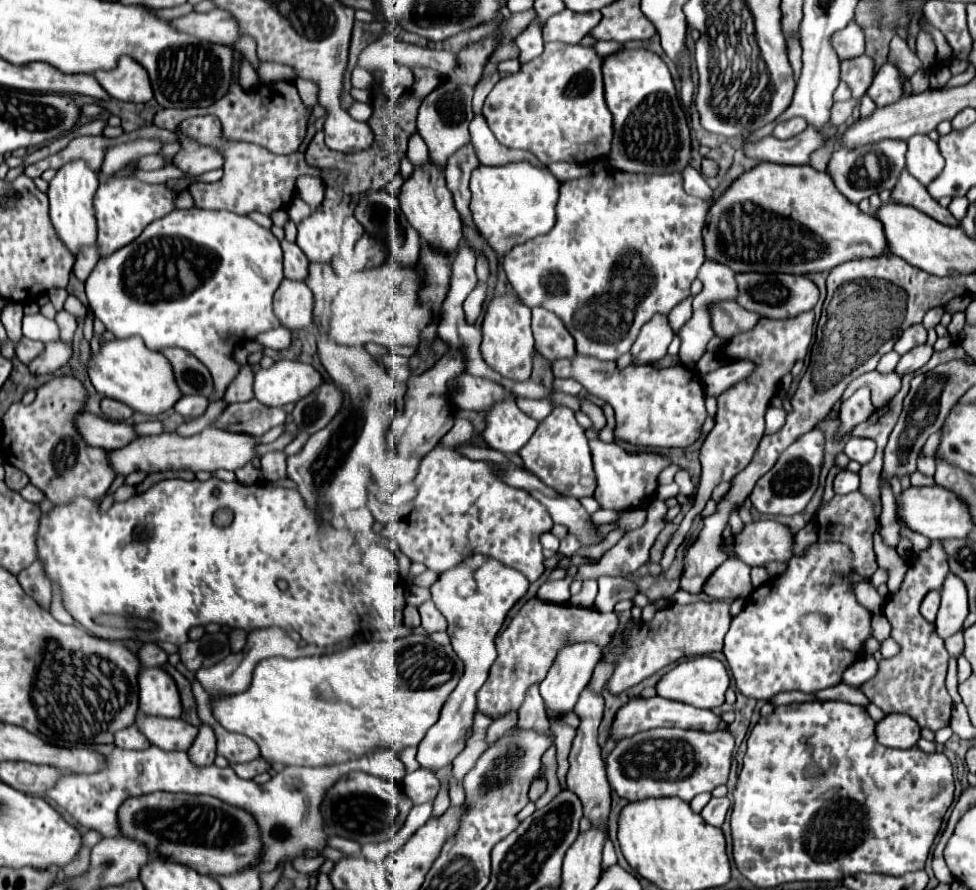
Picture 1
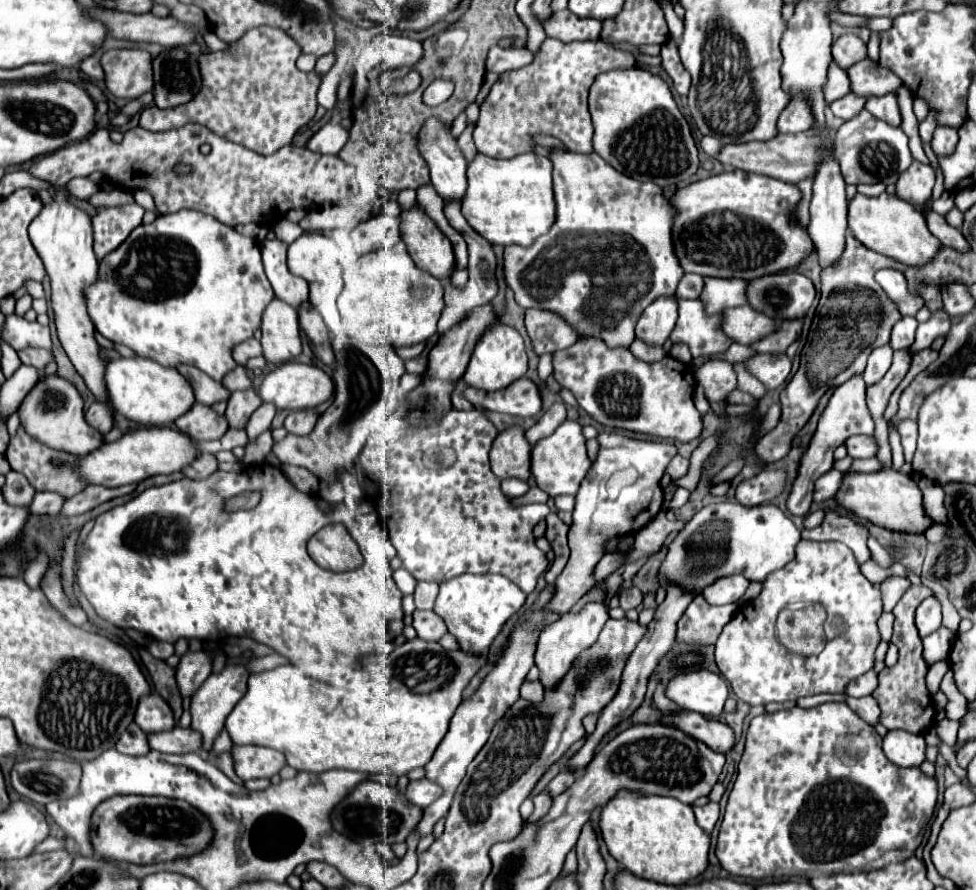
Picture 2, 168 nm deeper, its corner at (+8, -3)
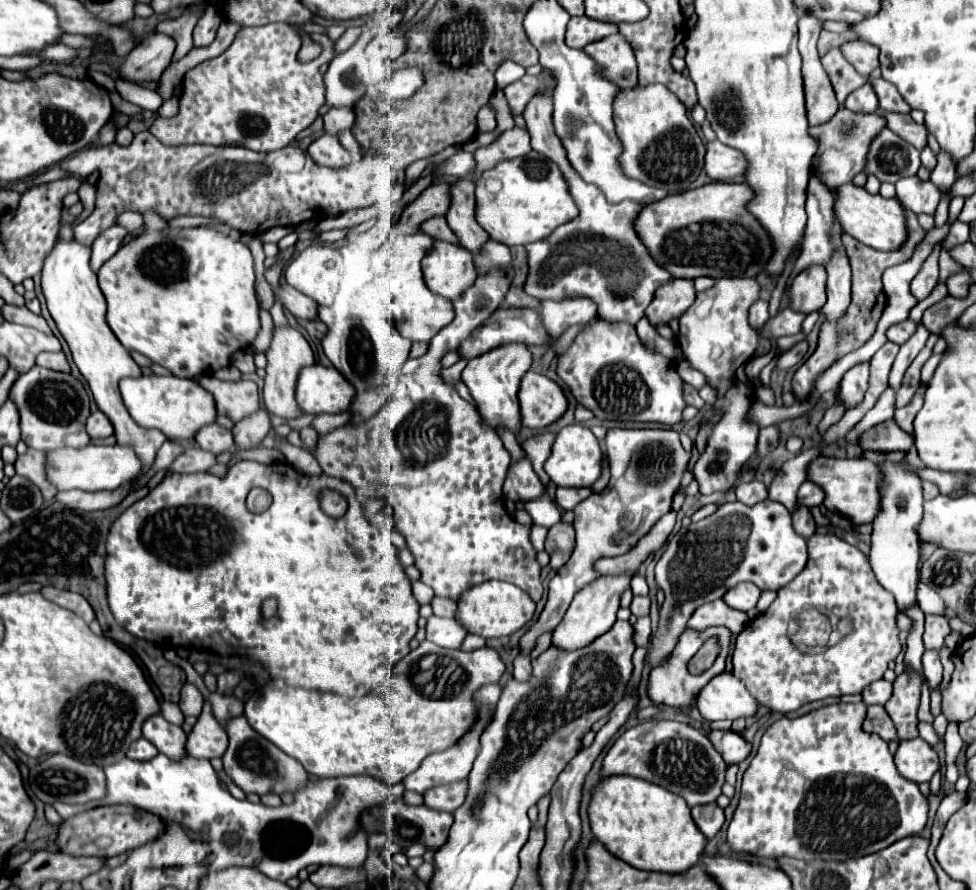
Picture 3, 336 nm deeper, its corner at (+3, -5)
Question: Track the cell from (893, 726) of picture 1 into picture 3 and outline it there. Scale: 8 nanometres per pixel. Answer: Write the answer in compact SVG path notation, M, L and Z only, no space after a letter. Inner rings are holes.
M920 737L902 741L898 745L894 761L896 761L898 773L904 779L914 781L918 785L928 783L932 779L932 775L940 769L940 759L938 759L936 751Z

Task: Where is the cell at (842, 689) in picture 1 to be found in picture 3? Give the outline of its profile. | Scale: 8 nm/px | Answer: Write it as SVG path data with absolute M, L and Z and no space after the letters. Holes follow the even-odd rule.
M870 705L868 715L866 715L866 731L878 733L884 741L896 741L900 743L900 737L894 729L892 719L886 715L886 709L882 705Z

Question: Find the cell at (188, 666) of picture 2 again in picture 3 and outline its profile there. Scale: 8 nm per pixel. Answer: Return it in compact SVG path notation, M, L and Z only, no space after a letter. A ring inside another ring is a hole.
M186 683L184 687L182 687L182 697L180 697L180 711L184 713L184 715L192 715L192 717L198 717L200 713L202 713L202 705L204 705L204 697L202 697L202 693L194 687L194 685L190 685L190 683Z

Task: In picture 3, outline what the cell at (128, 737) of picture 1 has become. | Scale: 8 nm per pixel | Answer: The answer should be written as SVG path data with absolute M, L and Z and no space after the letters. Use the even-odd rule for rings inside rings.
M144 737L134 741L130 745L130 751L128 751L128 757L130 759L138 759L138 761L148 761L148 759L152 759L156 755L158 755L158 749L150 741L146 741Z

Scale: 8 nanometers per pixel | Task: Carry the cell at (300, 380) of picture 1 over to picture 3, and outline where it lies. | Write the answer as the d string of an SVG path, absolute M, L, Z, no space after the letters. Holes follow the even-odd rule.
M304 367L296 385L296 401L304 413L342 413L354 399L354 387L334 367Z

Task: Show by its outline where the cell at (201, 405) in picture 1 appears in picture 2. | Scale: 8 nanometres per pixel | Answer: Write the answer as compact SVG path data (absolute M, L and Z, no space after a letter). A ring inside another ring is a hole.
M195 403L187 413L177 417L175 427L181 433L189 433L189 437L197 441L209 441L219 439L227 431L227 419L223 415L217 415L211 407Z

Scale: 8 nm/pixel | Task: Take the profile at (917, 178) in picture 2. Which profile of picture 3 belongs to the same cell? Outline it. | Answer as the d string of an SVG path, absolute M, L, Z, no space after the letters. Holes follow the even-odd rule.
M916 175L914 177L906 177L900 179L896 183L896 195L900 199L900 203L918 213L926 213L926 215L934 215L938 203L940 203L940 191L930 183L930 181L920 181Z

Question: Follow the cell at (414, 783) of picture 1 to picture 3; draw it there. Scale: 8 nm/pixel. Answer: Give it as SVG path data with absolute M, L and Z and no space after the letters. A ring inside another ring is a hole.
M468 779L450 783L446 787L434 787L434 789L426 791L424 805L430 809L436 809L436 811L454 813L464 803L466 791L468 791Z

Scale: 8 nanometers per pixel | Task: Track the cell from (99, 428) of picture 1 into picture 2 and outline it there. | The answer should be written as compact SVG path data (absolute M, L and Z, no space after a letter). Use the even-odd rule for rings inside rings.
M57 375L39 381L29 391L29 395L19 405L19 417L29 435L37 437L41 443L53 449L65 449L67 453L85 457L103 445L103 435L97 429L89 427L83 417L83 399L79 397L77 389Z

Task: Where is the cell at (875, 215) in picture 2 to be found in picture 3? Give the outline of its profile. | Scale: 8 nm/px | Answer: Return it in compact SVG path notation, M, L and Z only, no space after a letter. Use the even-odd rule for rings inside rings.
M846 183L834 189L834 207L832 207L842 231L858 239L860 243L878 249L878 251L894 251L906 239L904 229L904 211L896 199L884 199L880 195L870 195L864 187L854 183Z

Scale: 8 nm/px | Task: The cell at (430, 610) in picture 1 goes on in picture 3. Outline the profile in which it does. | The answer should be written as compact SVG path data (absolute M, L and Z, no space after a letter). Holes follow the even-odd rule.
M432 615L428 619L426 639L436 643L438 647L460 649L466 635L468 635L466 629L456 619L444 619L444 617L436 617L436 615Z

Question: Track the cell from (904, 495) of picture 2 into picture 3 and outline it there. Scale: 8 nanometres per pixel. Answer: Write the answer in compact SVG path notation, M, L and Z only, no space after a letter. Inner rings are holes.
M816 457L806 467L806 479L822 487L824 491L824 507L842 513L854 523L872 523L878 513L878 471L874 471L874 463L868 459L830 459Z

